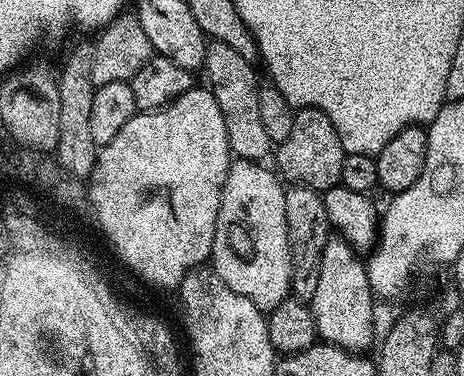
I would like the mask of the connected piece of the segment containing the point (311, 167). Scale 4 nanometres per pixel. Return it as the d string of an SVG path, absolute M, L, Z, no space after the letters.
M297 109L292 122L292 134L288 134L284 143L277 145L277 151L279 168L277 171L283 181L299 188L311 188L313 192L319 194L326 193L330 188L339 187L340 170L347 155L340 146L340 138L332 122L328 122L328 118L320 109Z

